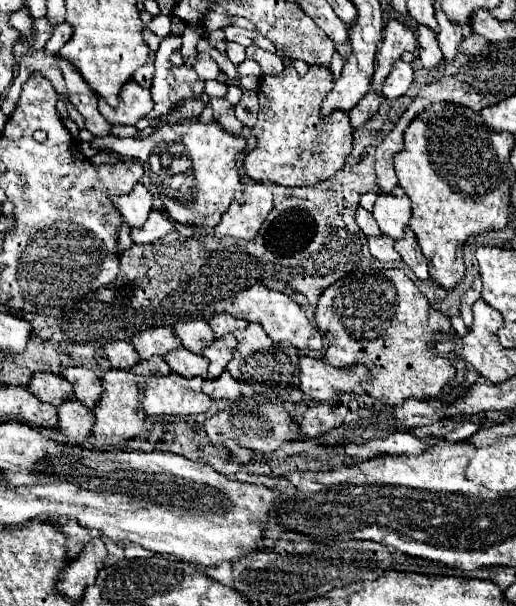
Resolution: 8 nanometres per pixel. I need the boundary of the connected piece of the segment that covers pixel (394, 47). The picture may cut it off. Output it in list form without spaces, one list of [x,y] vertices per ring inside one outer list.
[[[389,20],[385,34],[383,34],[379,54],[377,54],[377,68],[373,74],[373,90],[381,92],[385,78],[389,76],[393,64],[401,58],[401,54],[415,52],[415,50],[417,50],[415,32],[397,20]]]

